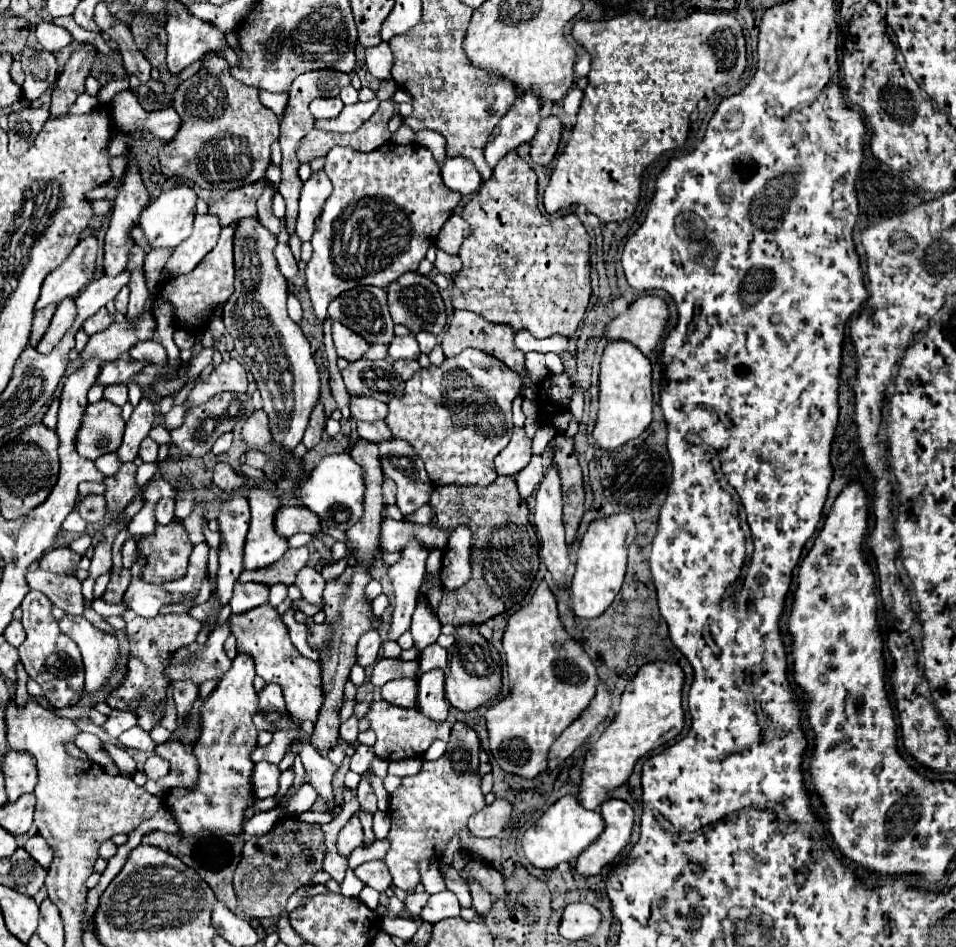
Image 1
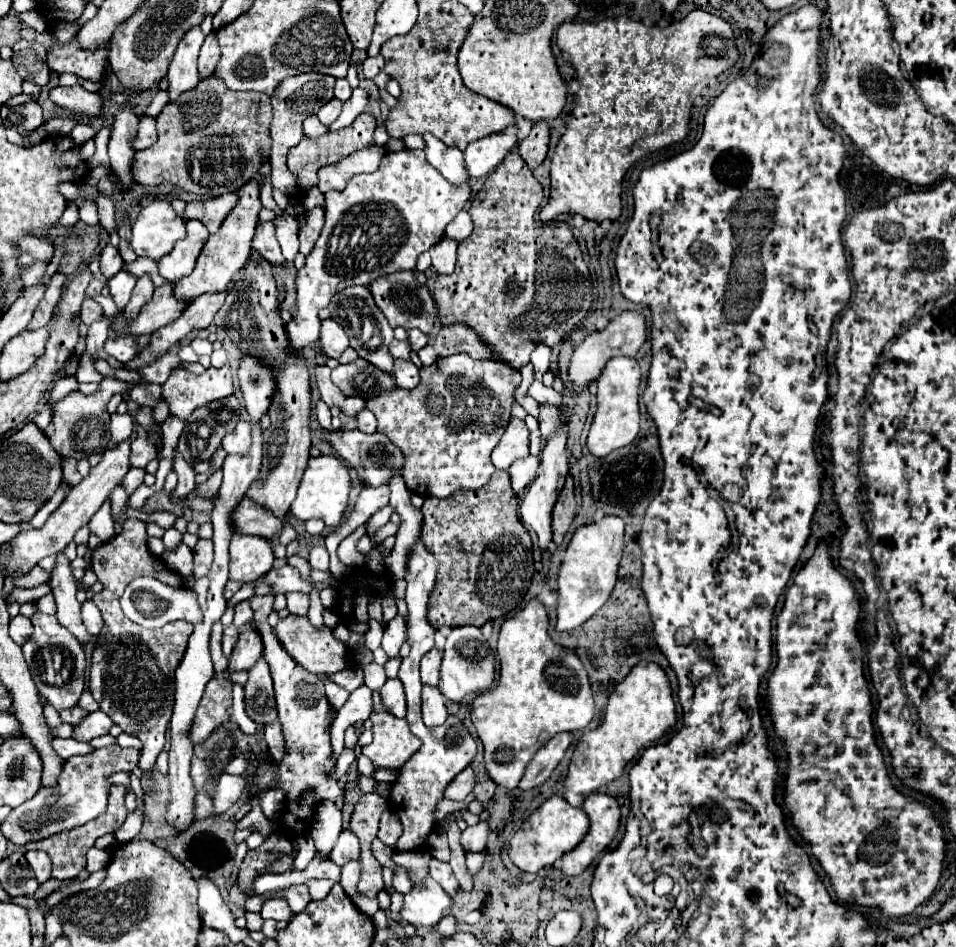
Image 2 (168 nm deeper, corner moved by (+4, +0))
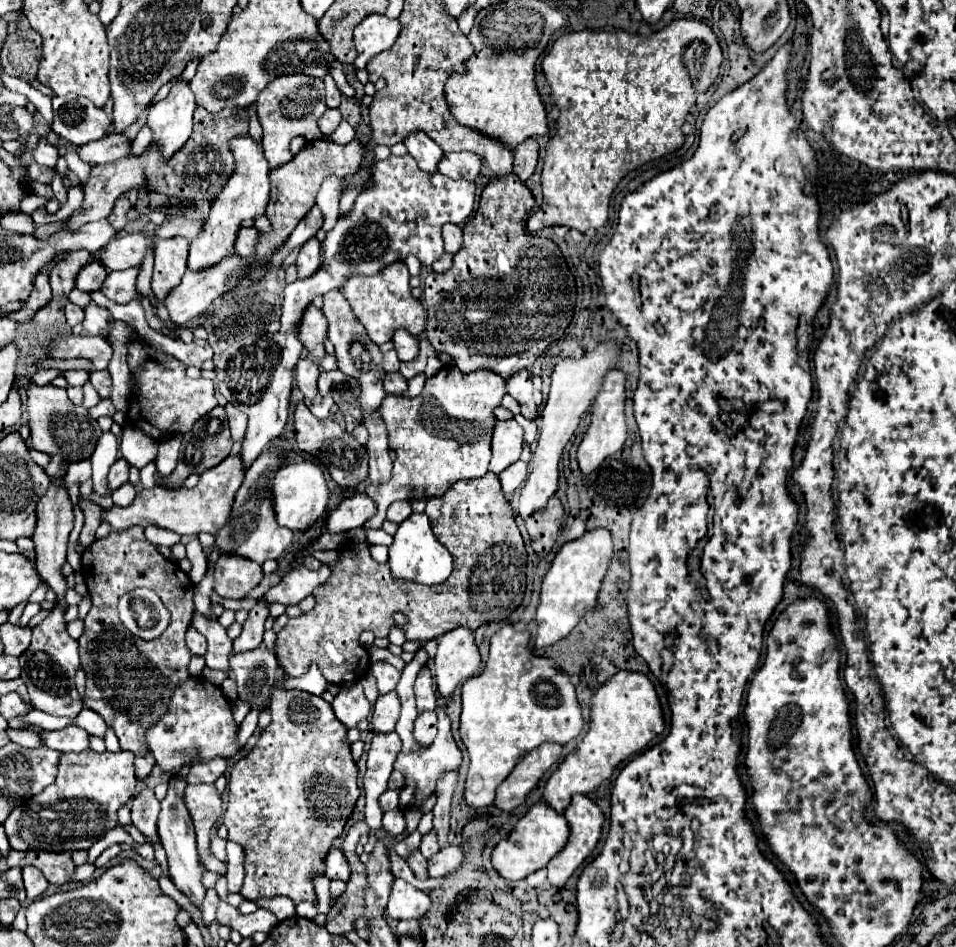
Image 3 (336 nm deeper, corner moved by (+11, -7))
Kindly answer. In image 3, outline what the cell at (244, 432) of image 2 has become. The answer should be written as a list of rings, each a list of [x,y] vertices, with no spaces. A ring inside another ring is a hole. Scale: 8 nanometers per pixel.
[[[231,403],[225,405],[225,411],[227,411],[227,421],[229,421],[229,427],[231,427],[233,441],[243,439],[245,437],[245,429],[247,429],[247,417],[245,417],[245,413],[241,413],[239,409],[235,409]]]

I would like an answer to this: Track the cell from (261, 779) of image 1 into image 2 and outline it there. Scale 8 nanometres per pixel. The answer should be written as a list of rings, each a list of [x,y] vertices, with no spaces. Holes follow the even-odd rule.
[[[222,774],[218,780],[218,790],[212,798],[214,810],[218,814],[224,814],[230,806],[238,802],[238,798],[250,788],[248,780],[244,776],[232,776],[232,774]]]

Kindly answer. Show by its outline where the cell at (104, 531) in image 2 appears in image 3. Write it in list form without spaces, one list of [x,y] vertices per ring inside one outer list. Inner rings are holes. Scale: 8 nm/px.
[[[107,431],[99,437],[99,443],[91,455],[91,463],[93,463],[93,491],[99,495],[111,495],[109,487],[105,485],[105,475],[109,471],[109,467],[115,463],[117,459],[117,451],[119,451],[119,443],[117,437]]]

